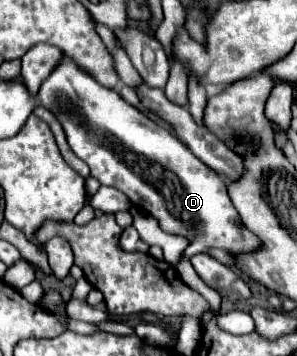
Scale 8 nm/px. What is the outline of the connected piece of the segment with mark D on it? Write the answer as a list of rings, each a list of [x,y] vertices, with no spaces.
[[[66,57],[52,71],[52,75],[42,83],[38,97],[40,97],[40,103],[58,117],[58,121],[62,123],[66,131],[72,151],[90,167],[92,177],[96,177],[102,185],[120,189],[136,209],[148,211],[152,217],[156,217],[160,229],[166,229],[168,233],[182,235],[188,239],[188,247],[181,259],[188,259],[186,253],[190,253],[192,257],[196,253],[202,253],[214,247],[234,255],[254,253],[262,247],[262,241],[258,241],[258,237],[252,235],[242,225],[238,211],[234,209],[228,197],[226,181],[218,177],[218,173],[202,165],[202,161],[198,161],[198,157],[194,157],[194,153],[190,153],[190,149],[186,149],[182,141],[170,135],[162,125],[156,125],[136,107],[128,105],[116,91],[102,87],[88,73],[82,73],[78,65],[70,61],[70,57]]]

